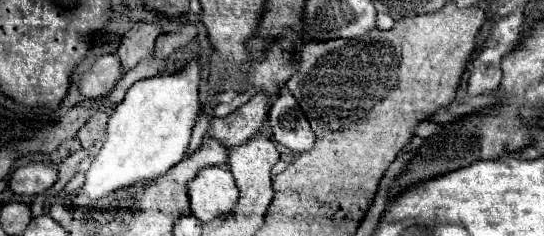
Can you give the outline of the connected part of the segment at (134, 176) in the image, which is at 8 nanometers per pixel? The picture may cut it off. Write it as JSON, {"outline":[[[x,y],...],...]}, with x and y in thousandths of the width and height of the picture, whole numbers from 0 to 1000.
{"outline":[[[351,250],[336,301],[252,343],[233,386],[230,419],[211,453],[197,513],[193,606],[175,657],[149,801],[138,818],[142,869],[131,886],[153,886],[153,869],[197,843],[215,801],[233,801],[303,742],[336,674],[358,496],[369,470],[362,386],[369,335],[366,301],[362,250]]]}

